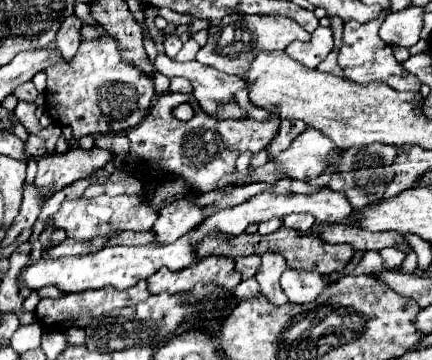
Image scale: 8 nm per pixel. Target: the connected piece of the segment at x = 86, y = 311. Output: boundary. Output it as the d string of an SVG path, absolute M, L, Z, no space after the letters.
M140 280L138 284L134 284L130 290L116 290L116 288L100 288L96 292L76 292L76 294L64 294L60 298L44 298L40 300L40 304L36 306L36 322L40 322L46 330L66 330L66 328L86 328L90 324L92 318L102 316L106 312L112 312L116 308L124 308L124 306L134 306L142 300L146 300L148 288L146 288L146 280Z

